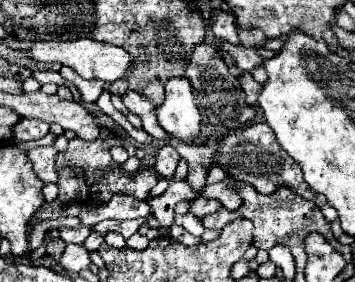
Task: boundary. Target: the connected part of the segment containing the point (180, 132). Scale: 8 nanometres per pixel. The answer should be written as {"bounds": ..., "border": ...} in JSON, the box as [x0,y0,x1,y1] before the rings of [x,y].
{"bounds":[156,77,200,143],"border":[[[170,77],[166,83],[164,101],[156,107],[162,129],[184,143],[198,137],[200,111],[194,101],[192,85],[186,77]]]}

